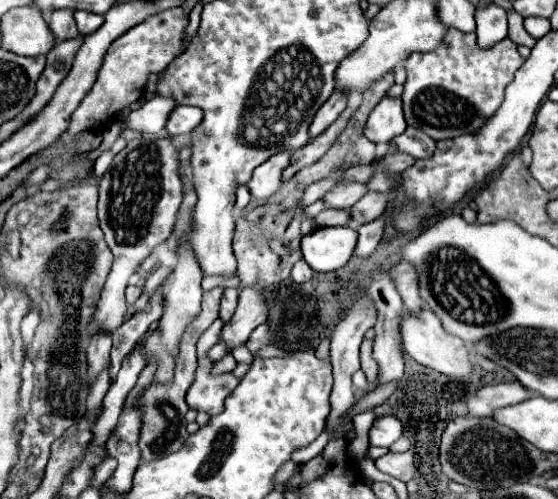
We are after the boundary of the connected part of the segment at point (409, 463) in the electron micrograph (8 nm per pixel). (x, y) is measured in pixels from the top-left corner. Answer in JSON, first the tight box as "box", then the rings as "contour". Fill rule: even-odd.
{"box":[374,451,416,481],"contour":[[[404,451],[404,453],[386,453],[384,457],[376,459],[374,461],[376,467],[382,471],[382,473],[388,473],[396,479],[402,479],[402,481],[410,481],[416,473],[416,457],[414,457],[414,451]]]}

